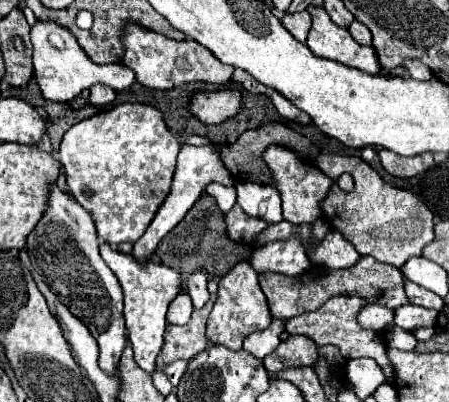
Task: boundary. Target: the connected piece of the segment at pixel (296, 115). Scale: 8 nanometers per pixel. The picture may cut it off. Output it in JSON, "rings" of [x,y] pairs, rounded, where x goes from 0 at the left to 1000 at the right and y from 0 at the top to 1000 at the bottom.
{"rings":[[[608,229],[608,234],[604,234],[604,249],[608,249],[617,279],[621,279],[630,294],[653,299],[653,303],[666,303],[666,308],[688,308],[688,303],[693,303],[693,294],[684,294],[684,284],[679,284],[675,274],[666,274],[657,259],[648,259],[630,234]]]}

